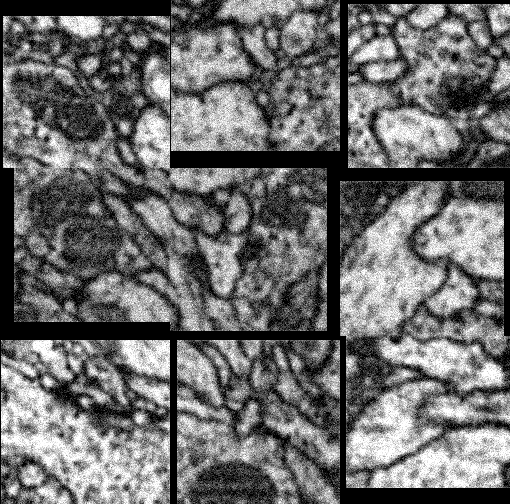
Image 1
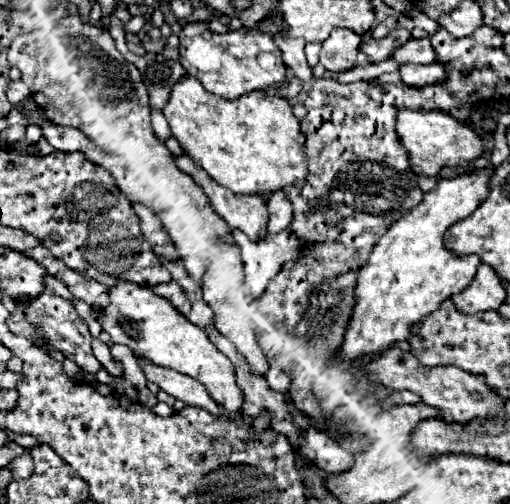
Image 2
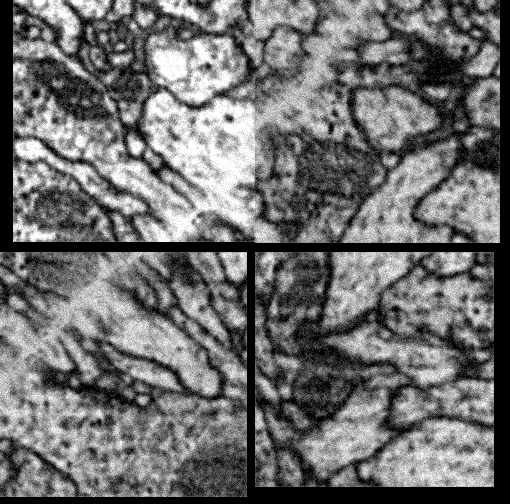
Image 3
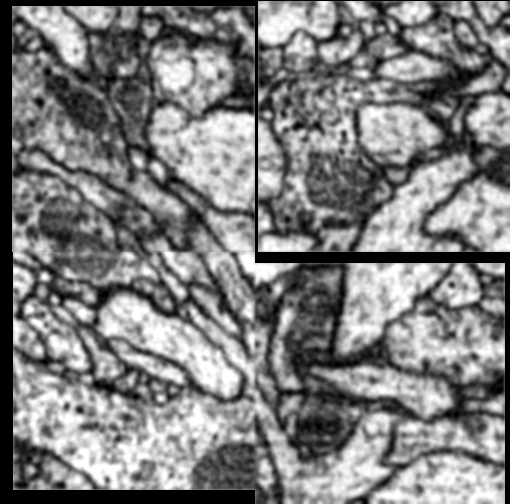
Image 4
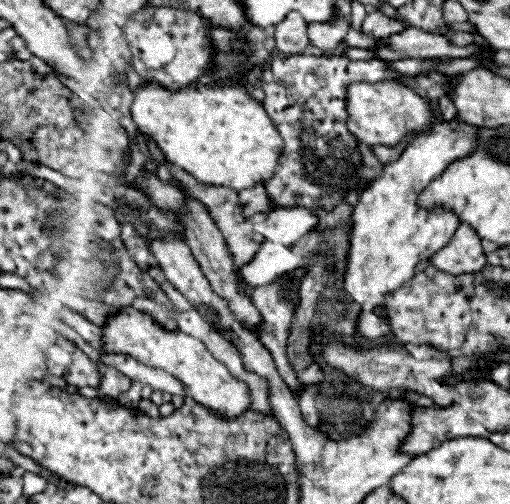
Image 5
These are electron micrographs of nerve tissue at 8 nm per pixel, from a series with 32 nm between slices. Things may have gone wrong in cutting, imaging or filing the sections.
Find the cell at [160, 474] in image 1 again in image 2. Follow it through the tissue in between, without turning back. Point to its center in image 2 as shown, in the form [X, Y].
[240, 487]

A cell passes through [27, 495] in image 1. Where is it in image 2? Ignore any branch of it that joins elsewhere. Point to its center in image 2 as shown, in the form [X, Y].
[54, 488]

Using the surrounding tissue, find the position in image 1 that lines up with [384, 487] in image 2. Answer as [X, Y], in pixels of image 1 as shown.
[376, 454]

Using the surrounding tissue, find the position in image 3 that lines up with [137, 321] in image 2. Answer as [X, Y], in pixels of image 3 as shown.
[104, 313]

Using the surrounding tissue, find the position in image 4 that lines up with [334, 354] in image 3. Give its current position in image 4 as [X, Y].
[341, 388]

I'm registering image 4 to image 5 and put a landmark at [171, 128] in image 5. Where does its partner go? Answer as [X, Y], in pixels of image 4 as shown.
[188, 152]

